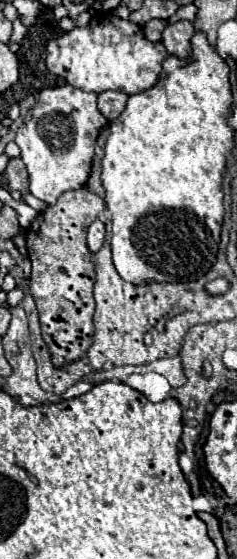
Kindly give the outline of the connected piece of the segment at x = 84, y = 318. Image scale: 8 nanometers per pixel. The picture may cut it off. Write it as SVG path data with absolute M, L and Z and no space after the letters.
M76 189L60 195L60 199L38 213L26 229L26 249L32 261L30 293L40 315L42 339L46 341L54 367L66 367L82 359L94 339L94 263L86 247L86 231L104 209L104 199L88 189Z

